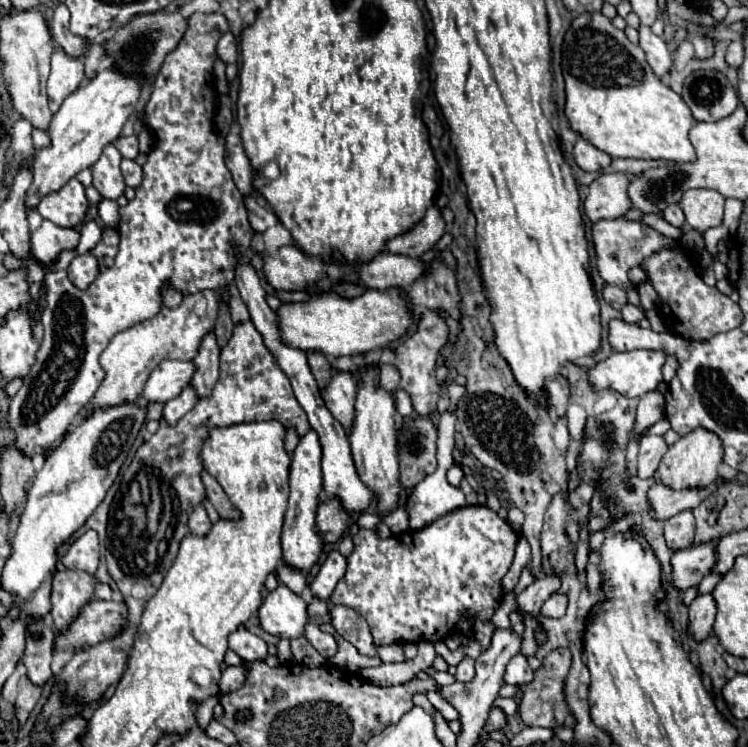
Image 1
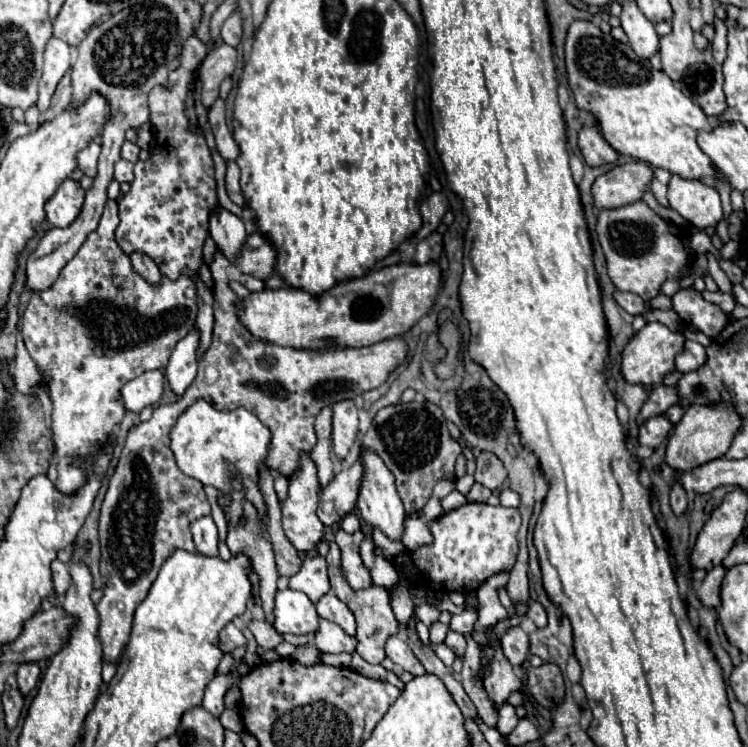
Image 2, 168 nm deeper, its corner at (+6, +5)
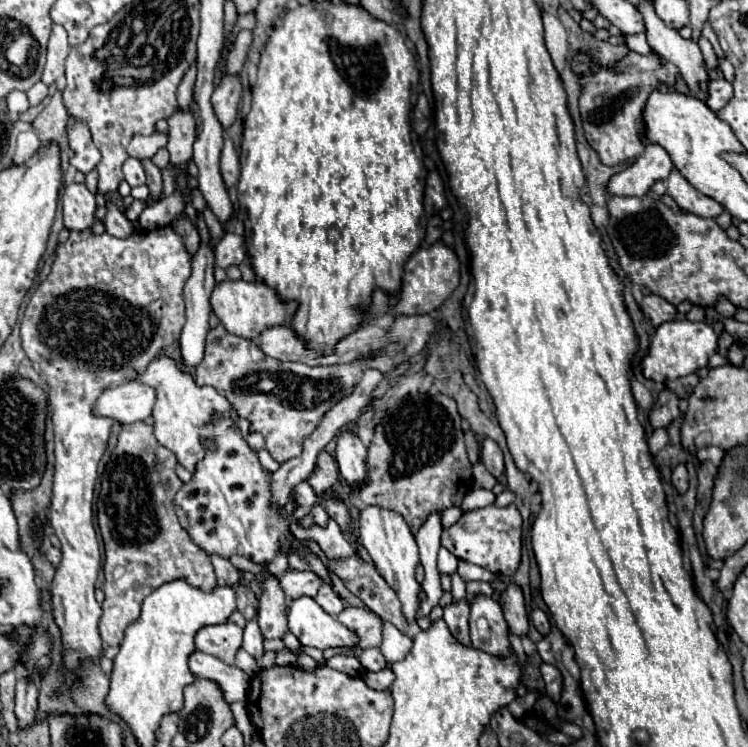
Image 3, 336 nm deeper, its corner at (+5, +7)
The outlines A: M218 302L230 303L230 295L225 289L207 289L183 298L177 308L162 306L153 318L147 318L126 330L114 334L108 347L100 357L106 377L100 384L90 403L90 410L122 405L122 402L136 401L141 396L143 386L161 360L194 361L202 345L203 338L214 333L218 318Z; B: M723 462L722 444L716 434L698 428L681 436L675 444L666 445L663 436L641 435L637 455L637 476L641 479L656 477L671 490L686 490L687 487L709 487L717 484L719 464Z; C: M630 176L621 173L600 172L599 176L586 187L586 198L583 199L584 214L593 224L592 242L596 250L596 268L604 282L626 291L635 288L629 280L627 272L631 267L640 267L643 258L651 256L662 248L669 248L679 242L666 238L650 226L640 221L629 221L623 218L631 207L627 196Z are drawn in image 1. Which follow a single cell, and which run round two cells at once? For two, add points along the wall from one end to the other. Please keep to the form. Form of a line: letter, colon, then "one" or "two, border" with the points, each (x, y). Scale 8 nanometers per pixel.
A: one
B: two, border (669, 447), (661, 456), (656, 468), (656, 476)
C: two, border (622, 217), (600, 219), (594, 223)

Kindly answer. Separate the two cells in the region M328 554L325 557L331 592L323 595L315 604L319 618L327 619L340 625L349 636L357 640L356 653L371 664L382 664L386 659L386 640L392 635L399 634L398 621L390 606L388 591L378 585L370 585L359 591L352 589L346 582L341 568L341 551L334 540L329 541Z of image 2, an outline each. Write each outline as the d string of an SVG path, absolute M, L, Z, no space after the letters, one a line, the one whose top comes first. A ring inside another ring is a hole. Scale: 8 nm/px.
M334 540L329 541L328 554L325 557L327 563L327 573L331 585L331 593L336 595L340 601L343 601L354 614L354 619L357 625L357 640L356 653L371 664L382 664L386 659L385 653L386 640L392 635L399 634L398 621L390 606L388 591L378 585L370 585L366 589L359 591L352 589L346 582L341 568L341 551Z
M331 592L326 593L315 604L315 607L319 618L337 623L341 629L344 629L344 632L349 633L349 636L355 636L357 625L354 614L336 595Z

